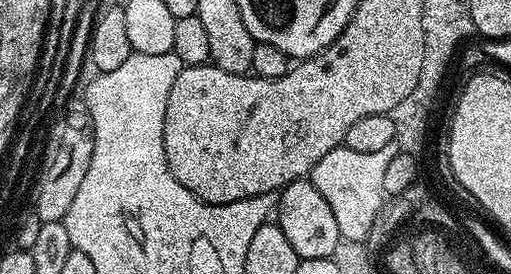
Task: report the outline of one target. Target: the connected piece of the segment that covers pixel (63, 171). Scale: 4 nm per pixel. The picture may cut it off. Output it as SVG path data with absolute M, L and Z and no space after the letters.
M73 97L63 104L60 116L53 121L52 127L47 128L47 139L44 145L43 158L39 160L39 175L35 179L34 186L34 198L36 197L36 207L34 207L34 214L40 218L41 223L62 223L66 217L66 213L70 213L70 205L74 202L74 196L78 193L78 188L81 187L82 181L86 177L86 169L90 169L90 157L94 157L94 125L92 124L92 118L90 117L90 109L88 108L88 102L83 97Z

